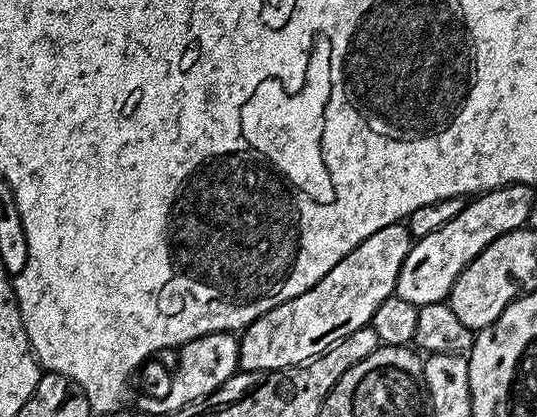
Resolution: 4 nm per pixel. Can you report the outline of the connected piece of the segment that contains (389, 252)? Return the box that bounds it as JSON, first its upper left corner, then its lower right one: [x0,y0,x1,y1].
[238,222,412,371]

